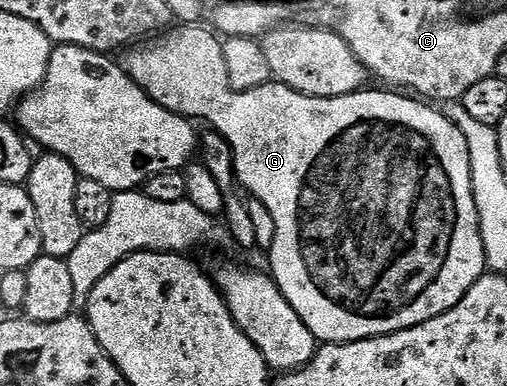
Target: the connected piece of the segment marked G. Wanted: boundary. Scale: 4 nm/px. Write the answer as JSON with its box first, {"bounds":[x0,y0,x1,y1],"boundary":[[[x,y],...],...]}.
{"bounds":[120,23,487,343],"boundary":[[[182,23],[177,26],[179,29],[174,27],[141,43],[135,43],[121,54],[120,64],[123,71],[160,107],[177,113],[180,117],[197,119],[199,122],[207,121],[210,124],[207,126],[212,127],[213,132],[219,133],[230,145],[230,150],[234,153],[237,184],[241,188],[243,185],[250,197],[260,199],[260,203],[268,207],[272,220],[276,223],[276,239],[268,251],[269,276],[273,277],[284,299],[288,299],[296,315],[300,315],[300,319],[306,324],[308,331],[312,331],[315,339],[322,343],[337,343],[383,337],[389,333],[404,331],[408,327],[416,327],[420,323],[428,323],[428,319],[436,319],[436,315],[444,315],[444,311],[456,307],[456,303],[464,299],[472,283],[476,283],[483,273],[487,272],[487,268],[484,239],[480,235],[470,174],[468,143],[464,143],[464,135],[460,135],[458,128],[443,115],[441,108],[398,91],[359,91],[343,97],[309,97],[297,93],[287,85],[271,83],[256,87],[252,91],[237,93],[228,83],[228,75],[224,71],[218,70],[217,73],[216,70],[210,69],[211,30],[201,29],[200,26],[198,23]]]}

